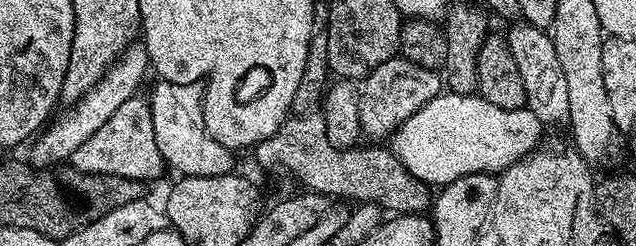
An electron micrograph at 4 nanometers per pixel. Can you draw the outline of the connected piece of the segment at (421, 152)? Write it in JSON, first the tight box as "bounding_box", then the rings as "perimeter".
{"bounding_box":[391,92,543,188],"perimeter":[[[442,92],[436,94],[427,104],[423,104],[423,108],[415,112],[415,116],[397,127],[391,135],[391,149],[394,156],[407,168],[407,172],[411,172],[411,176],[415,176],[430,188],[440,188],[459,180],[459,176],[468,174],[500,175],[502,170],[523,160],[542,145],[541,130],[543,124],[539,116],[535,116],[535,112],[527,108],[508,110],[498,108],[495,104],[487,104],[487,100],[483,100],[476,93]]]}

